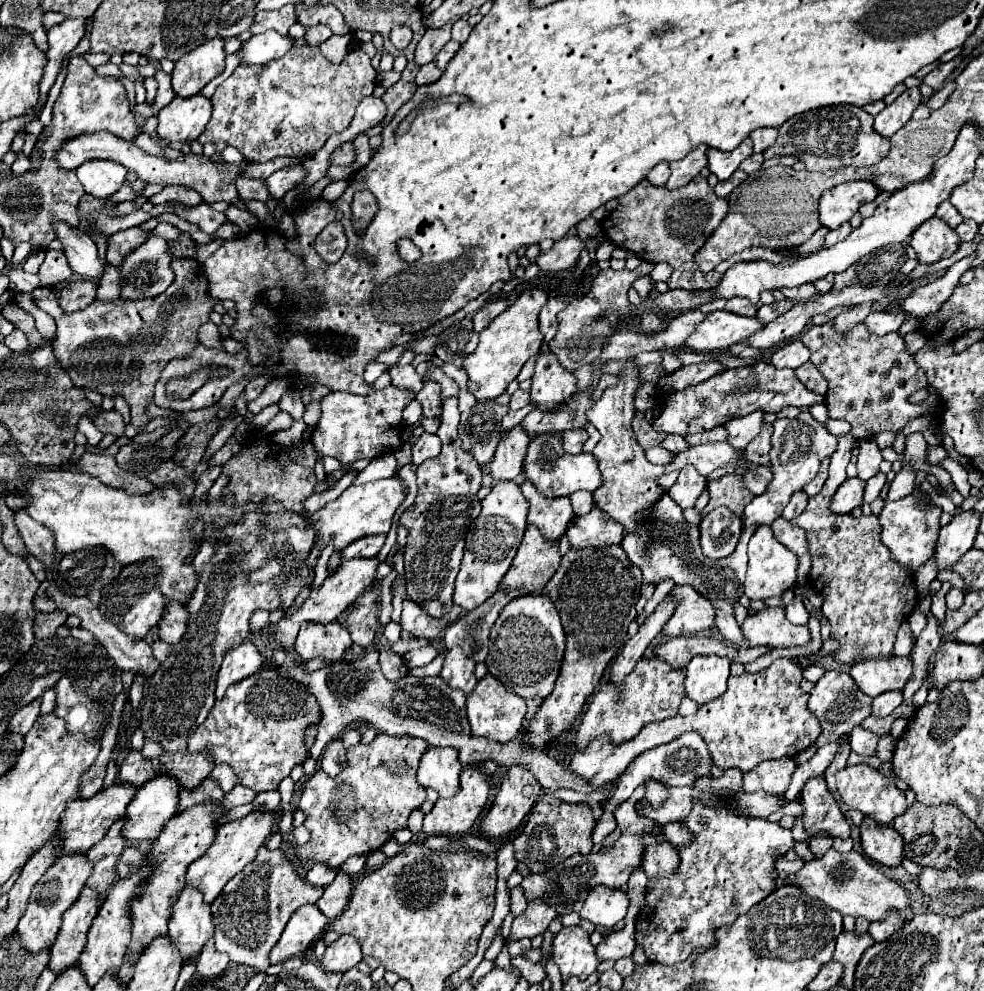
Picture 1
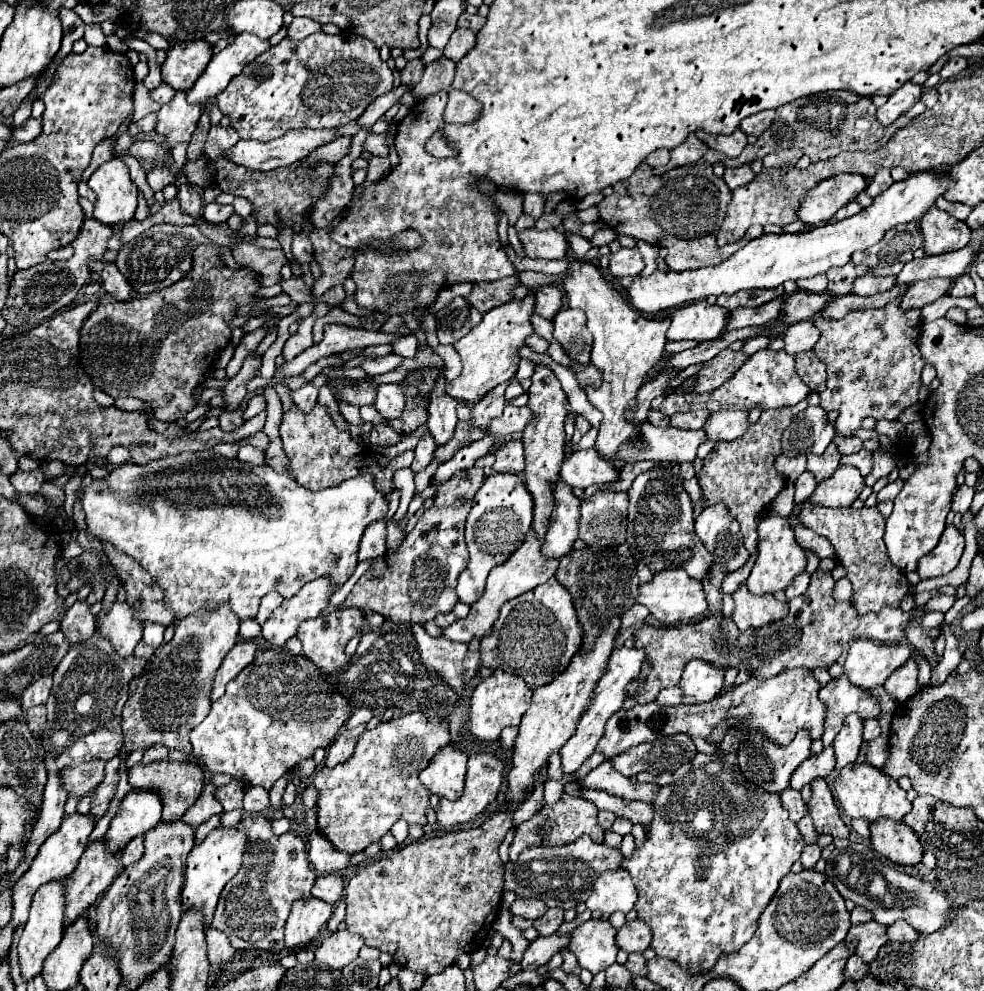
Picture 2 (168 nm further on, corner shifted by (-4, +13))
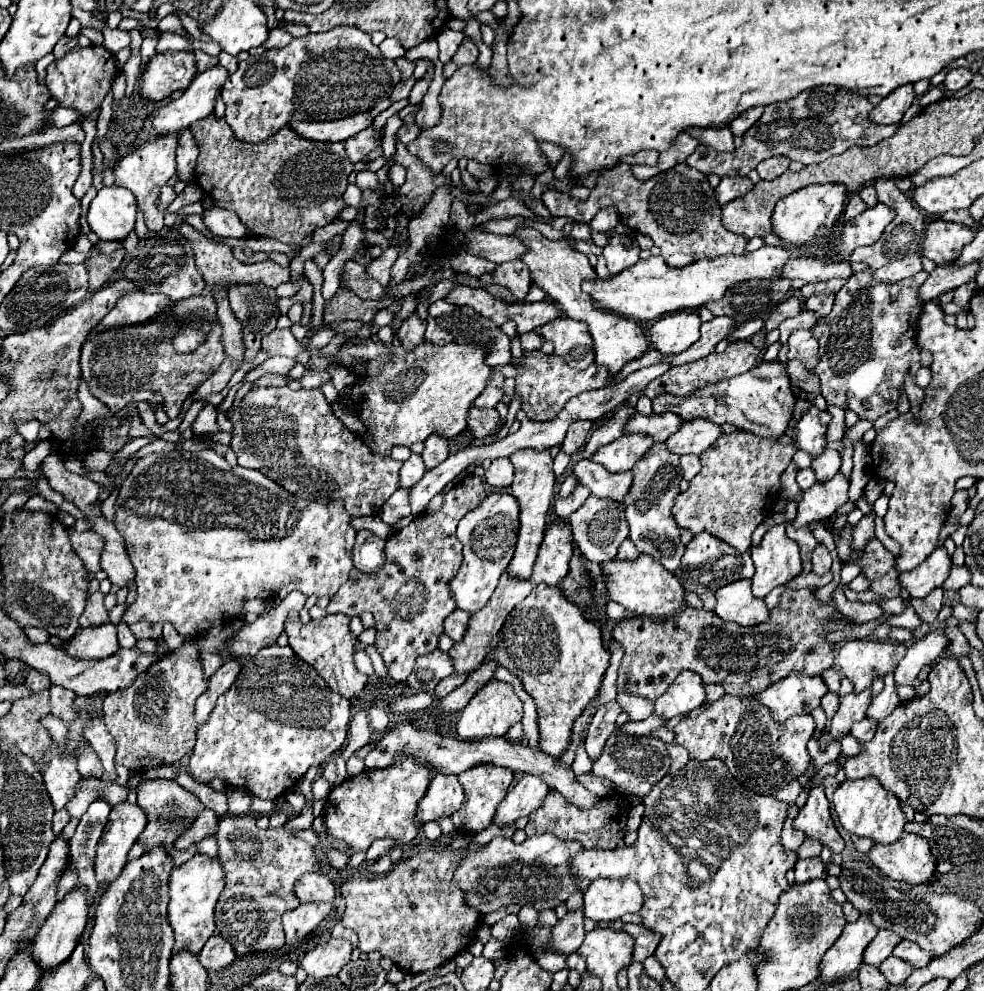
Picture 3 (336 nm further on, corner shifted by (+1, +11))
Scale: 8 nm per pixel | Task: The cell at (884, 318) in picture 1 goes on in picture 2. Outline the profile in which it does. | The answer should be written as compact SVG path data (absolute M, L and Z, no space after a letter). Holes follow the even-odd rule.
M934 278L934 280L922 280L914 282L912 288L902 296L900 310L912 310L912 308L922 308L924 304L930 304L944 296L950 290L952 280L950 278Z

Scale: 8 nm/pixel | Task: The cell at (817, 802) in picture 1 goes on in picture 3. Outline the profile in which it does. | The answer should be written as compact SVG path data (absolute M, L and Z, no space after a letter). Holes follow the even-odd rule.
M821 784L809 792L807 804L799 810L797 818L793 820L793 828L801 830L809 838L819 840L823 846L829 846L833 852L843 852L845 848L845 842L833 824L829 802Z

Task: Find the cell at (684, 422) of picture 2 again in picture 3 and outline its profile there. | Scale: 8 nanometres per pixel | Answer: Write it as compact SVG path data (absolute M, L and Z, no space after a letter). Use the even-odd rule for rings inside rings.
M635 412L627 424L625 424L625 434L647 434L653 438L653 442L665 442L673 432L677 432L677 428L681 426L681 418L677 418L671 412L663 412L663 414L649 414L643 416L639 412Z

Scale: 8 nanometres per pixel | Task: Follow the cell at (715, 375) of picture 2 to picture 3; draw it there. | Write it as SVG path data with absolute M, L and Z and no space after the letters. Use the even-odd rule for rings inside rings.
M739 340L739 342L729 342L727 350L723 354L717 354L717 352L711 352L707 358L701 358L697 362L691 362L691 364L685 364L685 366L673 366L669 368L669 372L665 372L663 376L659 376L657 380L649 382L647 388L645 388L645 394L649 398L655 398L659 394L673 394L673 396L687 396L691 394L693 390L697 388L703 388L707 384L715 384L719 380L725 380L725 378L733 378L737 374L743 374L747 370L753 368L755 360L759 356L759 350L749 342L749 340Z

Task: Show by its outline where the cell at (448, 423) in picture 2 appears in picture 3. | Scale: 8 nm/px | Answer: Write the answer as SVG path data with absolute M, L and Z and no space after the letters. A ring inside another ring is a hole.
M429 436L429 440L425 440L425 450L423 450L421 458L423 458L427 470L431 470L437 464L441 464L447 456L449 456L447 440L443 440L439 436Z

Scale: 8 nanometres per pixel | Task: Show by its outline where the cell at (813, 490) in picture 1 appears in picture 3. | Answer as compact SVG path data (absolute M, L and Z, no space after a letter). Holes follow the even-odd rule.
M825 448L823 454L819 454L817 458L813 458L811 468L817 474L817 482L831 480L839 472L839 468L841 468L841 456L839 456L839 452Z

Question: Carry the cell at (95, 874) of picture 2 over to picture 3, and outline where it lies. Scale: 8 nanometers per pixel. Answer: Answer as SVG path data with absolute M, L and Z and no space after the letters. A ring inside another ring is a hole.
M73 888L63 902L59 902L51 916L47 918L47 922L41 926L37 938L33 940L33 958L37 960L37 966L41 968L41 972L47 972L55 966L59 966L61 962L65 962L73 948L75 948L75 940L77 936L83 932L85 928L85 916L87 916L87 900L85 900L85 888Z

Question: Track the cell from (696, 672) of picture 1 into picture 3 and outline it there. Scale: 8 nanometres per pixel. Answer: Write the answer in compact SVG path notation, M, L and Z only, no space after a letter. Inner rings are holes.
M681 672L669 690L655 700L655 714L663 718L673 718L679 714L689 714L705 702L705 686L701 676L695 672Z

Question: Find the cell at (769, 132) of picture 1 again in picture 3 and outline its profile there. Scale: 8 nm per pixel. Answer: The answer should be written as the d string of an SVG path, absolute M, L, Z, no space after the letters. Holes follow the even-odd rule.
M755 106L755 108L745 110L743 114L739 114L739 116L729 124L731 132L733 132L735 136L743 136L743 134L759 120L761 114L763 114L763 108L761 108L761 106Z

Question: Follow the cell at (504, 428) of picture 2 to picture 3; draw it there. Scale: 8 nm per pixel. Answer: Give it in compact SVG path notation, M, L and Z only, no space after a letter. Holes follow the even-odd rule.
M469 408L467 414L467 428L473 432L475 440L483 440L493 434L499 426L499 414L495 408Z

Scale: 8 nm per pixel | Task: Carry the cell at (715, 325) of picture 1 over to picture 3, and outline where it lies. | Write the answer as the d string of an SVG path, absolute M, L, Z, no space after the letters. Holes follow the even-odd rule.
M675 312L663 316L649 328L649 344L661 354L679 354L699 340L701 320L695 312Z

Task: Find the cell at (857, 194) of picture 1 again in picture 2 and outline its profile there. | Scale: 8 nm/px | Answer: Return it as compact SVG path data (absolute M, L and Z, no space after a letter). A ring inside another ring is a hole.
M838 174L834 178L826 178L818 182L818 186L814 186L806 198L802 198L798 220L808 228L828 222L840 208L864 192L866 186L868 182L862 178L862 174Z

